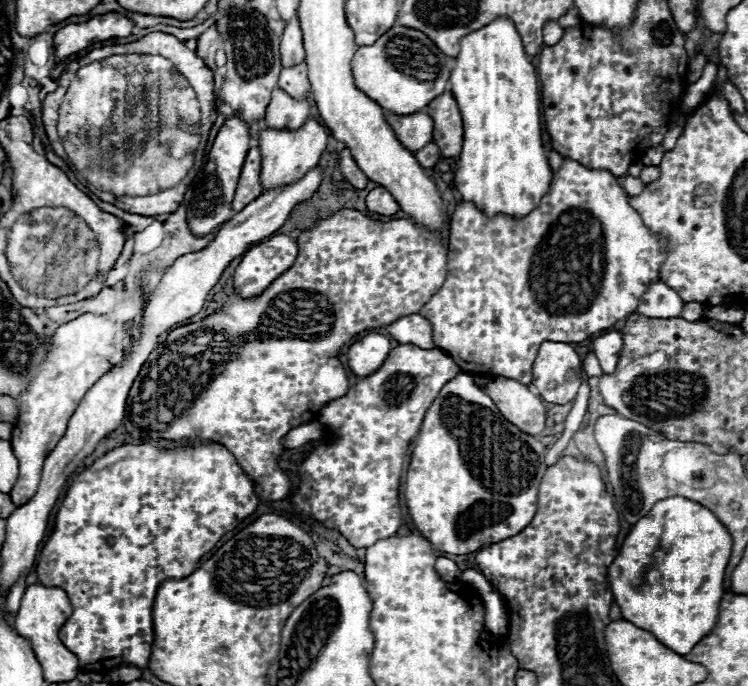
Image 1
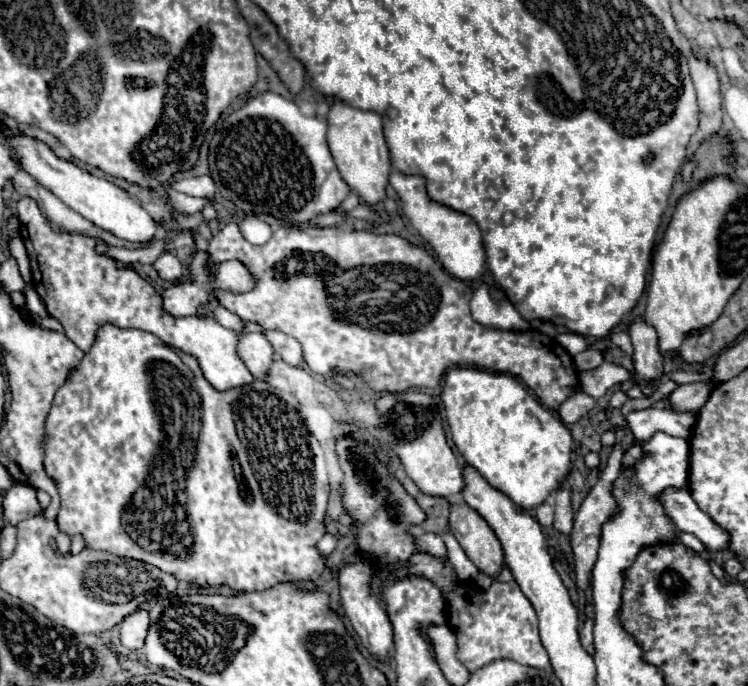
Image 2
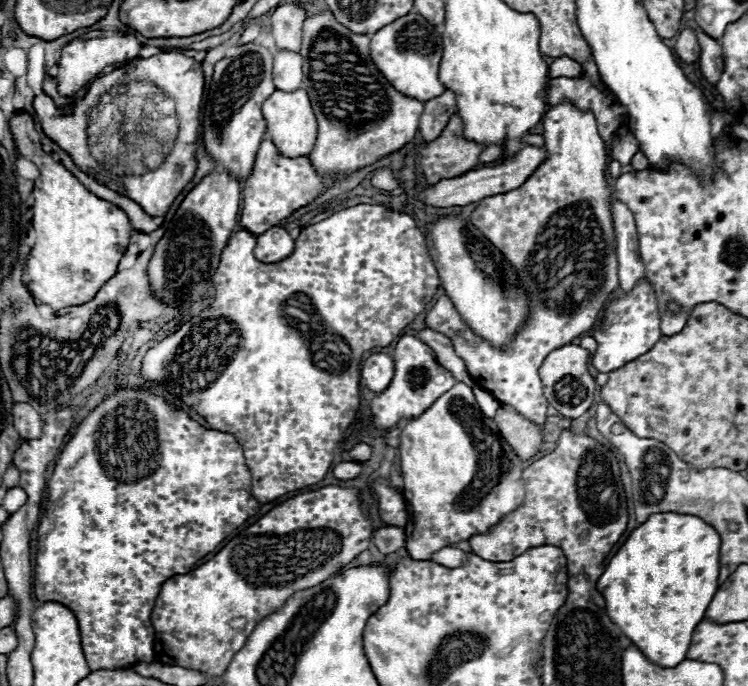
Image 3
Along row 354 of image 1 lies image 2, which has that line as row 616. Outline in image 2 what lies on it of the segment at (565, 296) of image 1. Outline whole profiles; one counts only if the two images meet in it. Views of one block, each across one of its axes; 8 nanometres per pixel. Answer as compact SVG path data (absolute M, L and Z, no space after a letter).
M424 552L414 554L406 564L396 566L396 574L420 574L430 578L448 600L448 624L458 638L458 658L470 670L478 670L494 660L516 660L518 664L546 670L550 668L550 658L542 648L538 636L538 618L530 600L522 594L520 586L512 582L494 580L488 590L480 590L470 582L460 582L456 578L450 562L436 560Z

